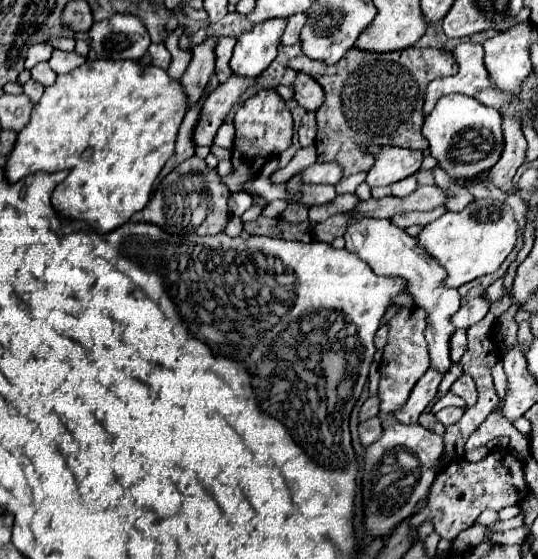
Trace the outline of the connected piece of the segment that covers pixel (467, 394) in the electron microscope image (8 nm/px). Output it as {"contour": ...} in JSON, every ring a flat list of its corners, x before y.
{"contour":[[465,373,451,385,451,391,457,393,459,397,463,397,465,403,467,403,467,407,471,407,471,405,477,403,477,387,475,387,475,381,469,375,465,375]]}

